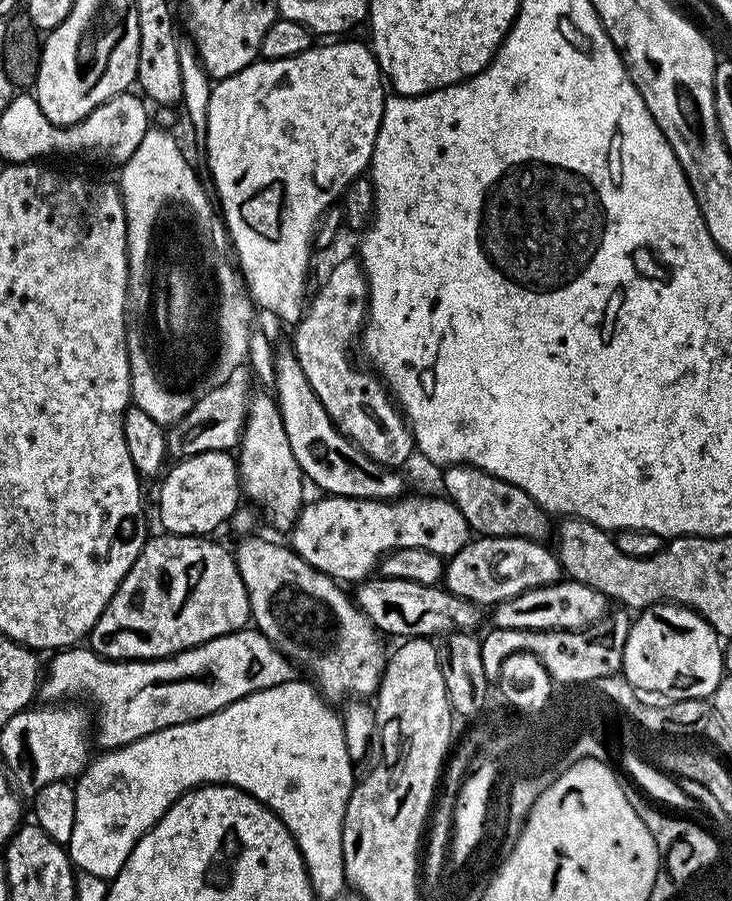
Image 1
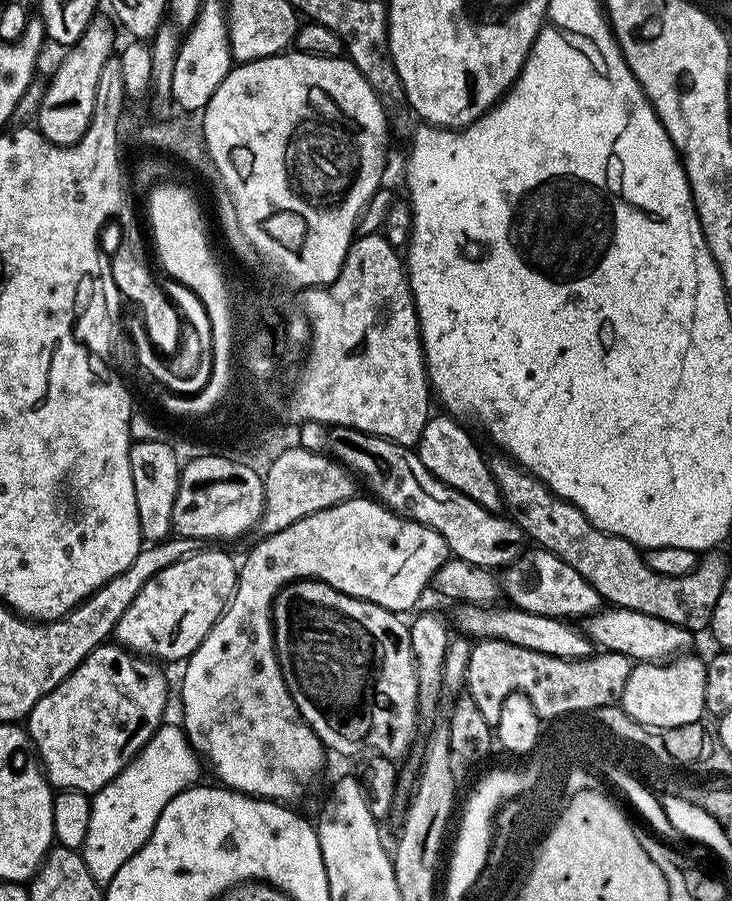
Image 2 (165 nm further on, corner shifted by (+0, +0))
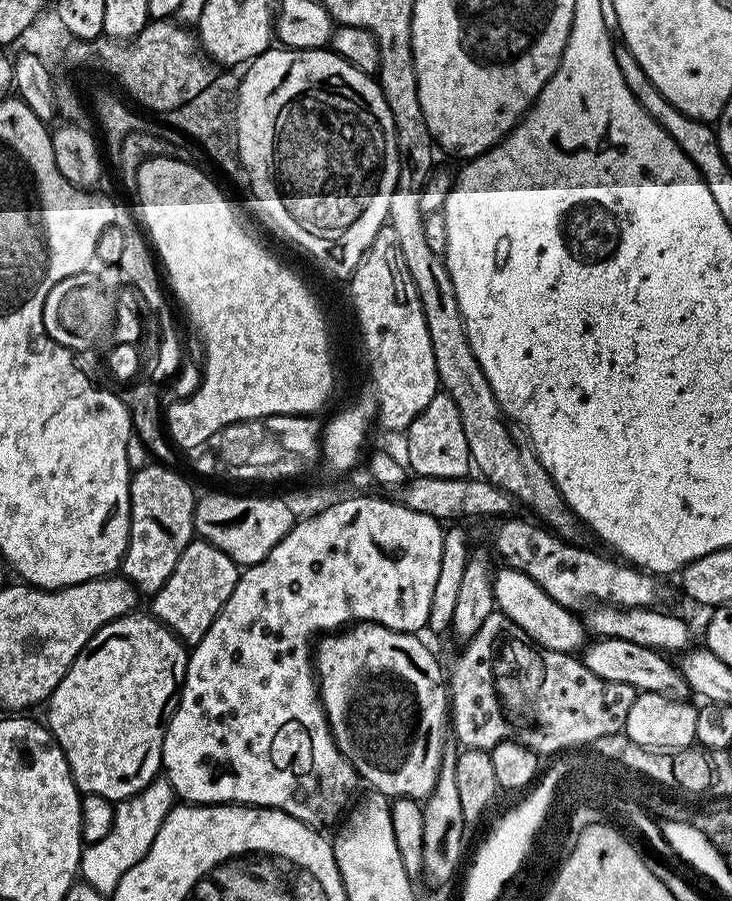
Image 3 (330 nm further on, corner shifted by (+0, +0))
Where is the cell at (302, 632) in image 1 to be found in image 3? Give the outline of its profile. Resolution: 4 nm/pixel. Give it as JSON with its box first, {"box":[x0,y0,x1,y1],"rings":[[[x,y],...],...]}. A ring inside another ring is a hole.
{"box":[314,621,450,801],"rings":[[[364,621],[355,623],[350,627],[343,630],[338,630],[334,633],[327,633],[323,635],[314,646],[314,671],[317,675],[317,685],[320,689],[320,698],[323,702],[324,713],[327,714],[328,725],[331,727],[332,736],[335,739],[335,744],[338,746],[340,752],[344,757],[347,758],[349,762],[354,766],[357,775],[364,781],[364,779],[370,784],[368,785],[373,791],[380,792],[384,796],[389,798],[399,798],[399,797],[410,797],[414,800],[423,801],[428,798],[429,794],[433,792],[434,786],[437,784],[438,770],[440,769],[441,758],[444,753],[444,730],[445,734],[448,728],[448,711],[450,708],[450,693],[447,687],[447,677],[446,672],[444,672],[440,666],[439,660],[436,658],[435,654],[420,640],[420,636],[415,633],[402,632],[396,630],[390,630],[388,627],[383,627],[381,624],[366,623]]]}

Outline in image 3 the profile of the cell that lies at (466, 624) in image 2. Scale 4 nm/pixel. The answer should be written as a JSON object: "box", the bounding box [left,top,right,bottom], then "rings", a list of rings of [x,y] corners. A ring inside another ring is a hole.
{"box":[582,638,690,700],"rings":[[[596,638],[583,649],[582,659],[591,672],[598,674],[598,678],[606,678],[606,682],[622,682],[637,693],[657,692],[675,700],[689,699],[690,689],[679,667],[655,648],[638,646],[638,642],[626,642],[622,638]]]}

